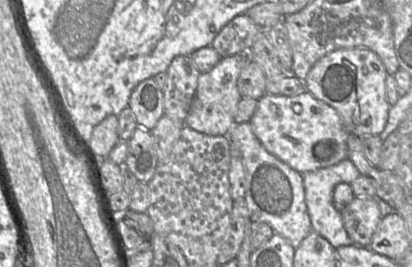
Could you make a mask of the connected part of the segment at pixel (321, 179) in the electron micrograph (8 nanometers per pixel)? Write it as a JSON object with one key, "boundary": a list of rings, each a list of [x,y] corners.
{"boundary":[[[344,159],[339,163],[320,168],[314,171],[303,173],[303,183],[305,190],[305,202],[310,217],[312,230],[324,237],[335,249],[341,246],[353,245],[353,240],[348,236],[341,216],[333,203],[334,188],[339,183],[351,183],[360,176],[360,172],[349,159]]]}

